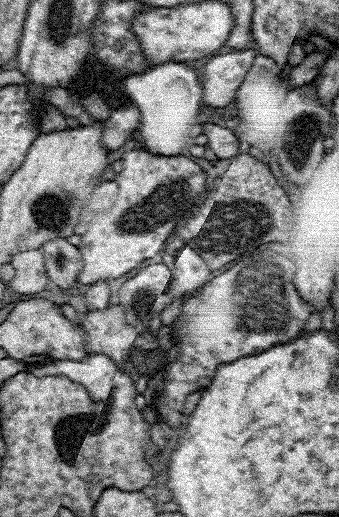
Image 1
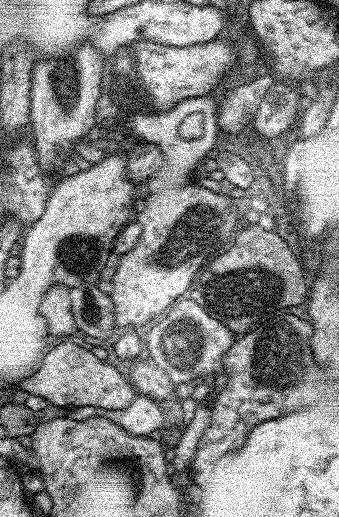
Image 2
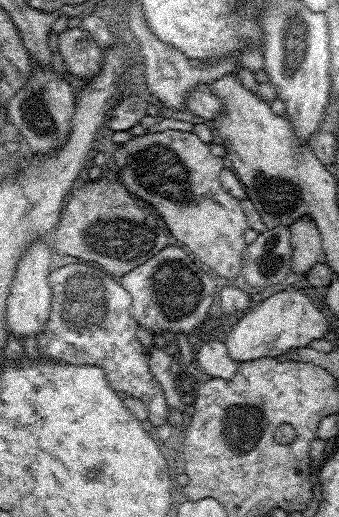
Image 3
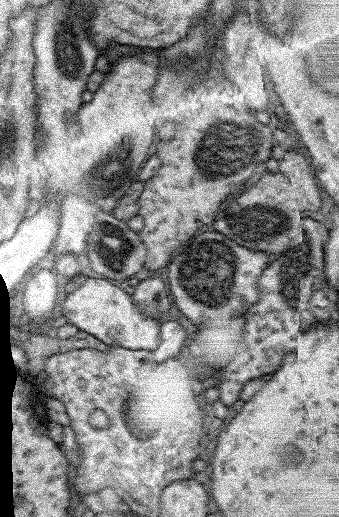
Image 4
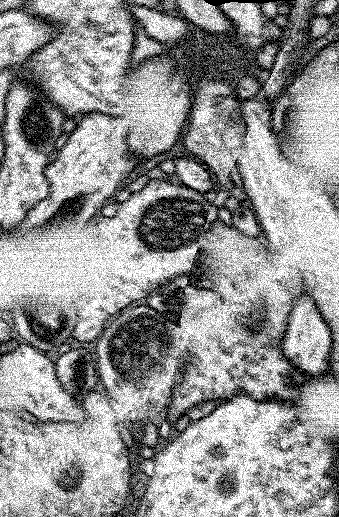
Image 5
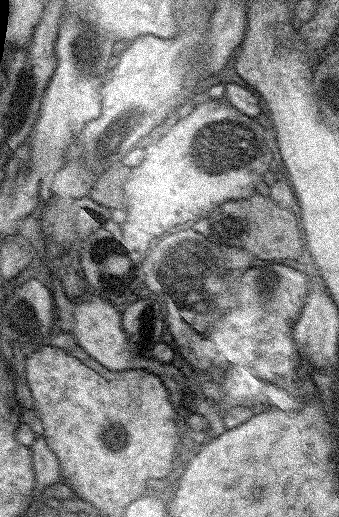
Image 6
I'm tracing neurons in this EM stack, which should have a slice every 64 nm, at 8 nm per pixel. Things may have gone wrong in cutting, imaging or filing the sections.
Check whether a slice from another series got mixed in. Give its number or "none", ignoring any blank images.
none

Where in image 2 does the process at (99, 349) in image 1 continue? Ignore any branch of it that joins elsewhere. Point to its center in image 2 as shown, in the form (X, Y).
(146, 379)

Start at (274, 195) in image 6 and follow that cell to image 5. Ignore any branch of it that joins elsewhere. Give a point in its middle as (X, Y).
(244, 220)

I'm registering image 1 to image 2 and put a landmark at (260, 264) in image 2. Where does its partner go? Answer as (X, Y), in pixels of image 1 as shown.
(249, 201)

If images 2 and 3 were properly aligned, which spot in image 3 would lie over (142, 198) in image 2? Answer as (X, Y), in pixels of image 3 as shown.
(219, 143)

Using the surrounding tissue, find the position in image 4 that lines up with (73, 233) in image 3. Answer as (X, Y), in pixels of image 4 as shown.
(301, 185)

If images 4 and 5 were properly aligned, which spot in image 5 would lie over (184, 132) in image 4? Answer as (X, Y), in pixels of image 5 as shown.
(125, 207)

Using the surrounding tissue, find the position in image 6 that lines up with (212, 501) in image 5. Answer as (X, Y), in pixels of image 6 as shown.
(242, 509)

